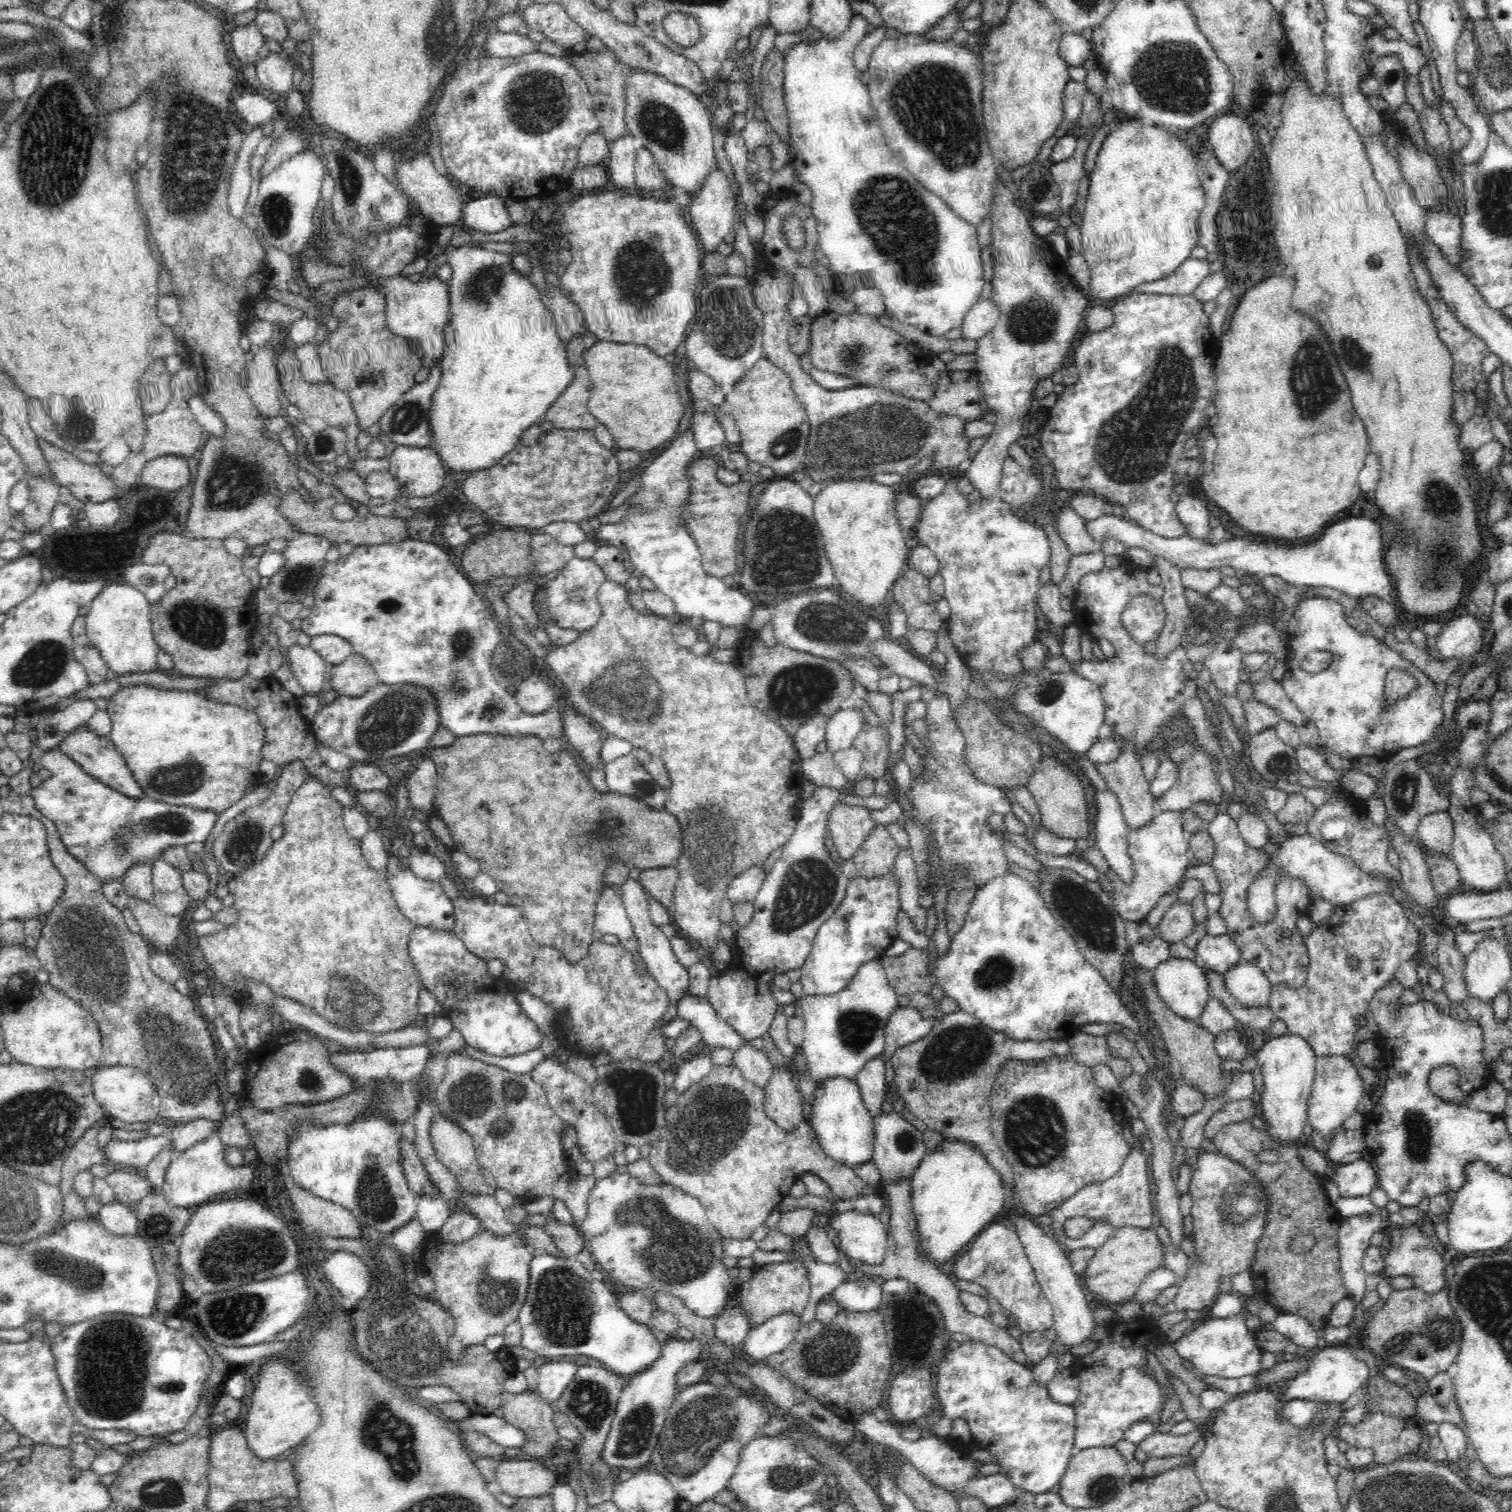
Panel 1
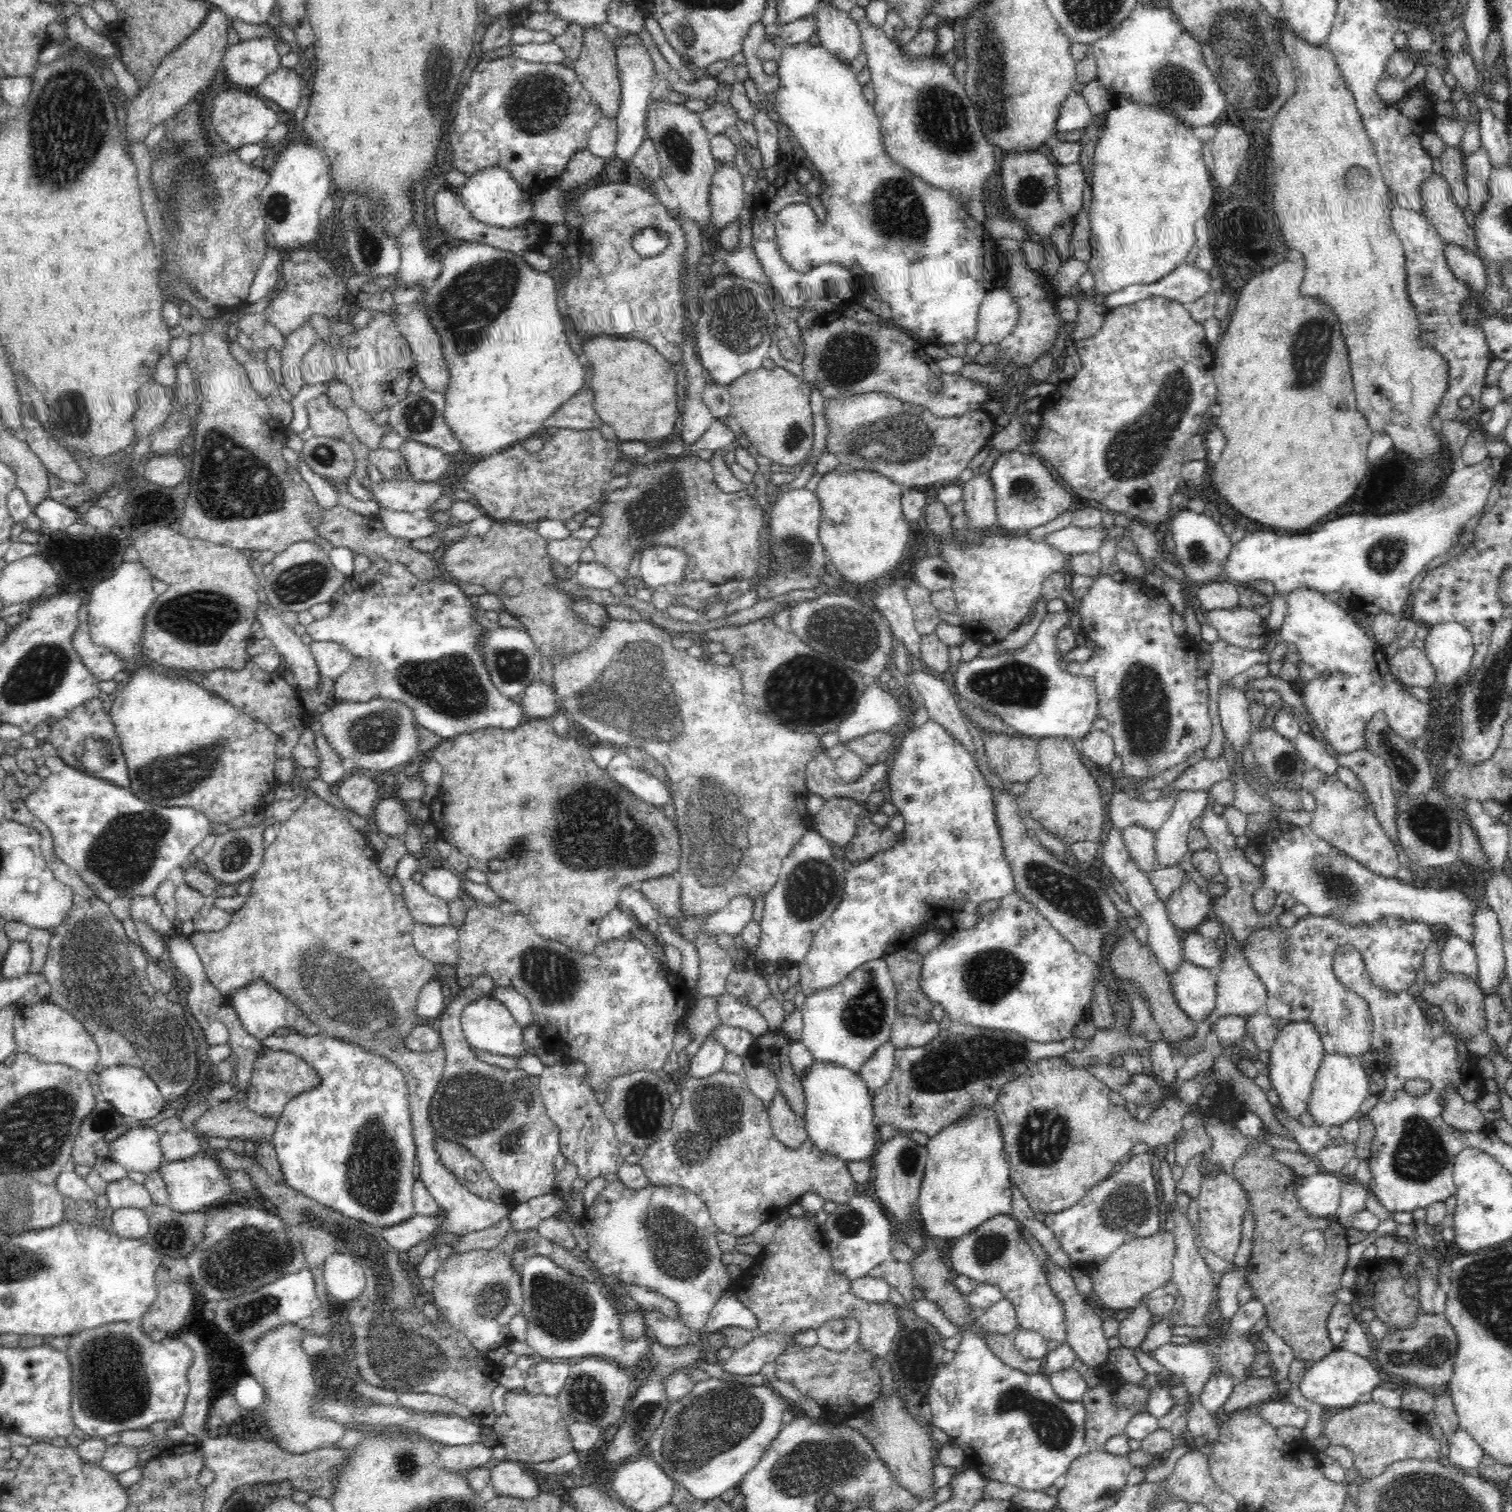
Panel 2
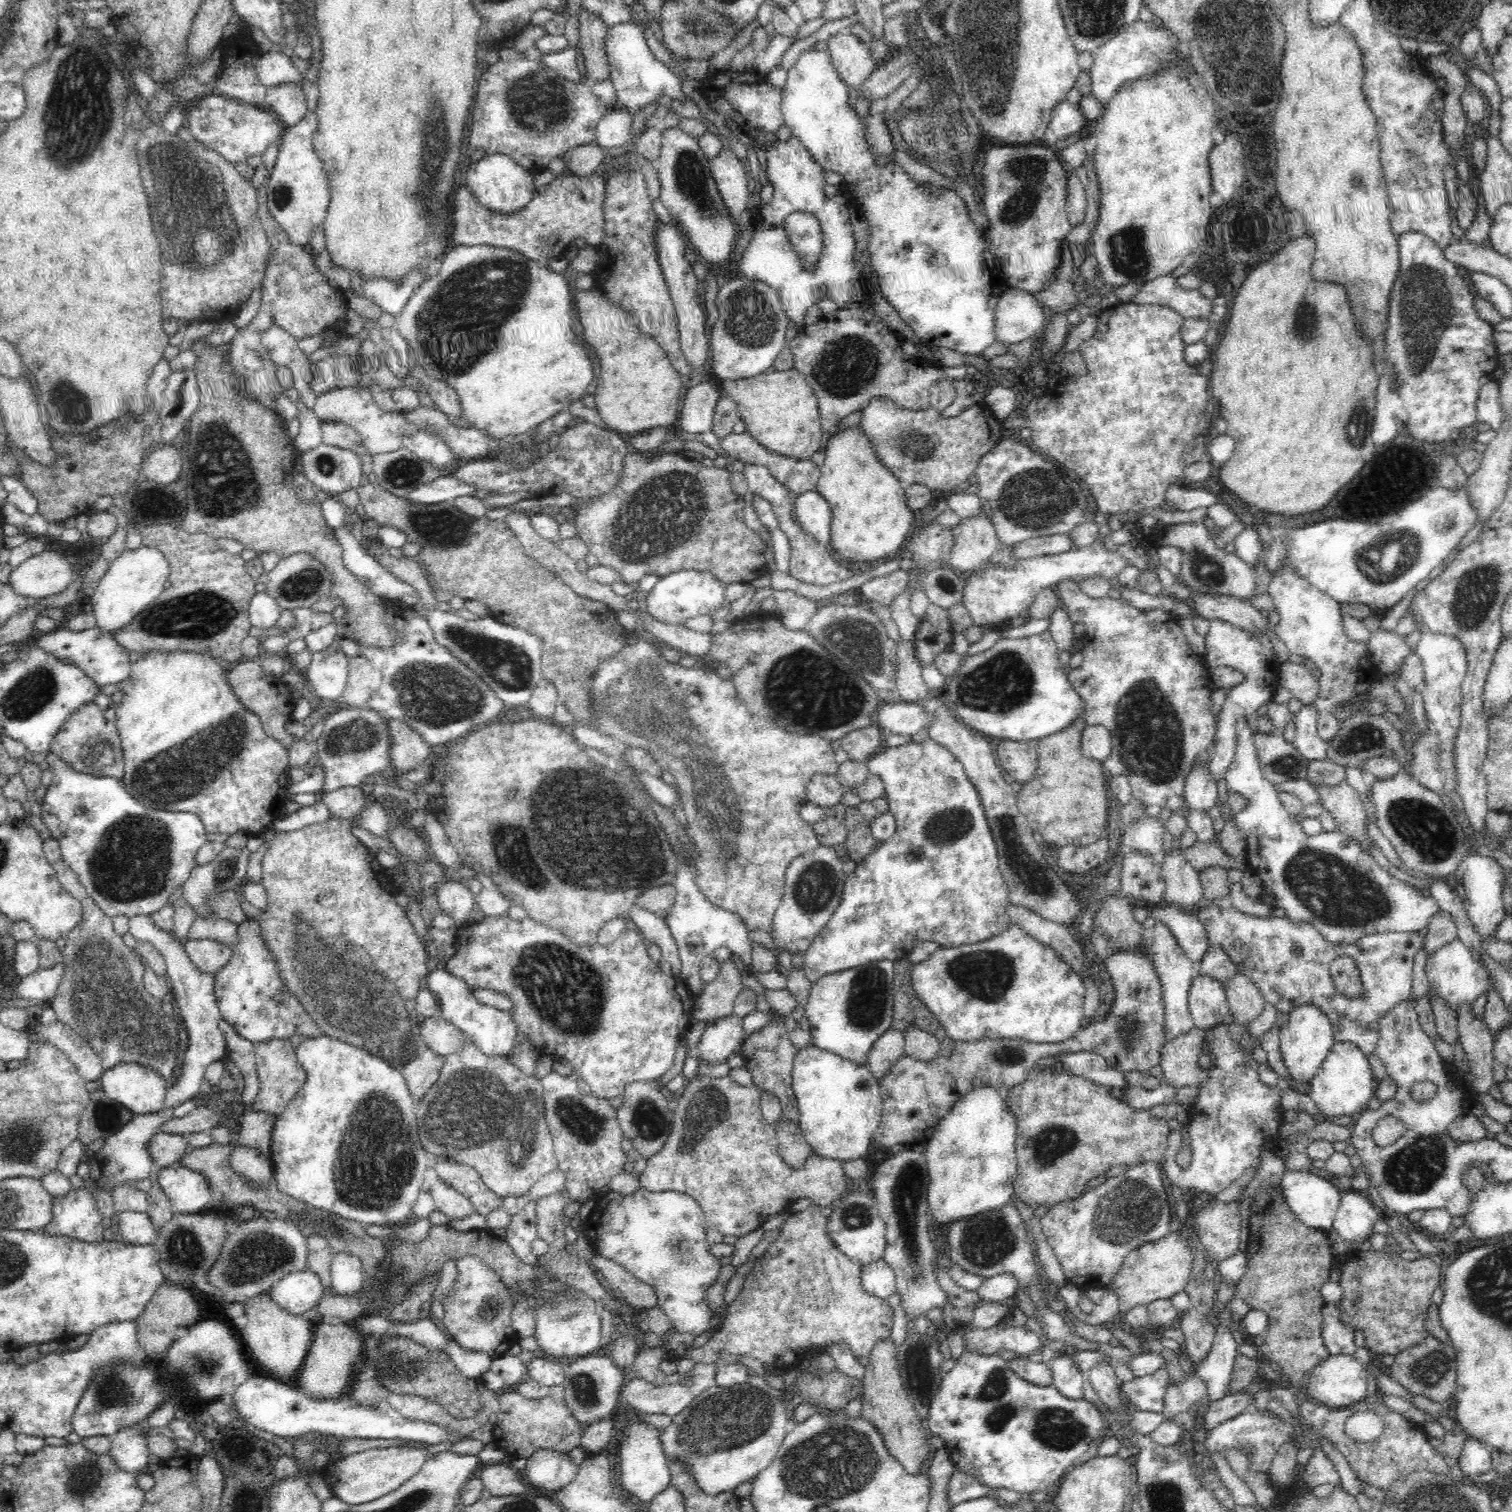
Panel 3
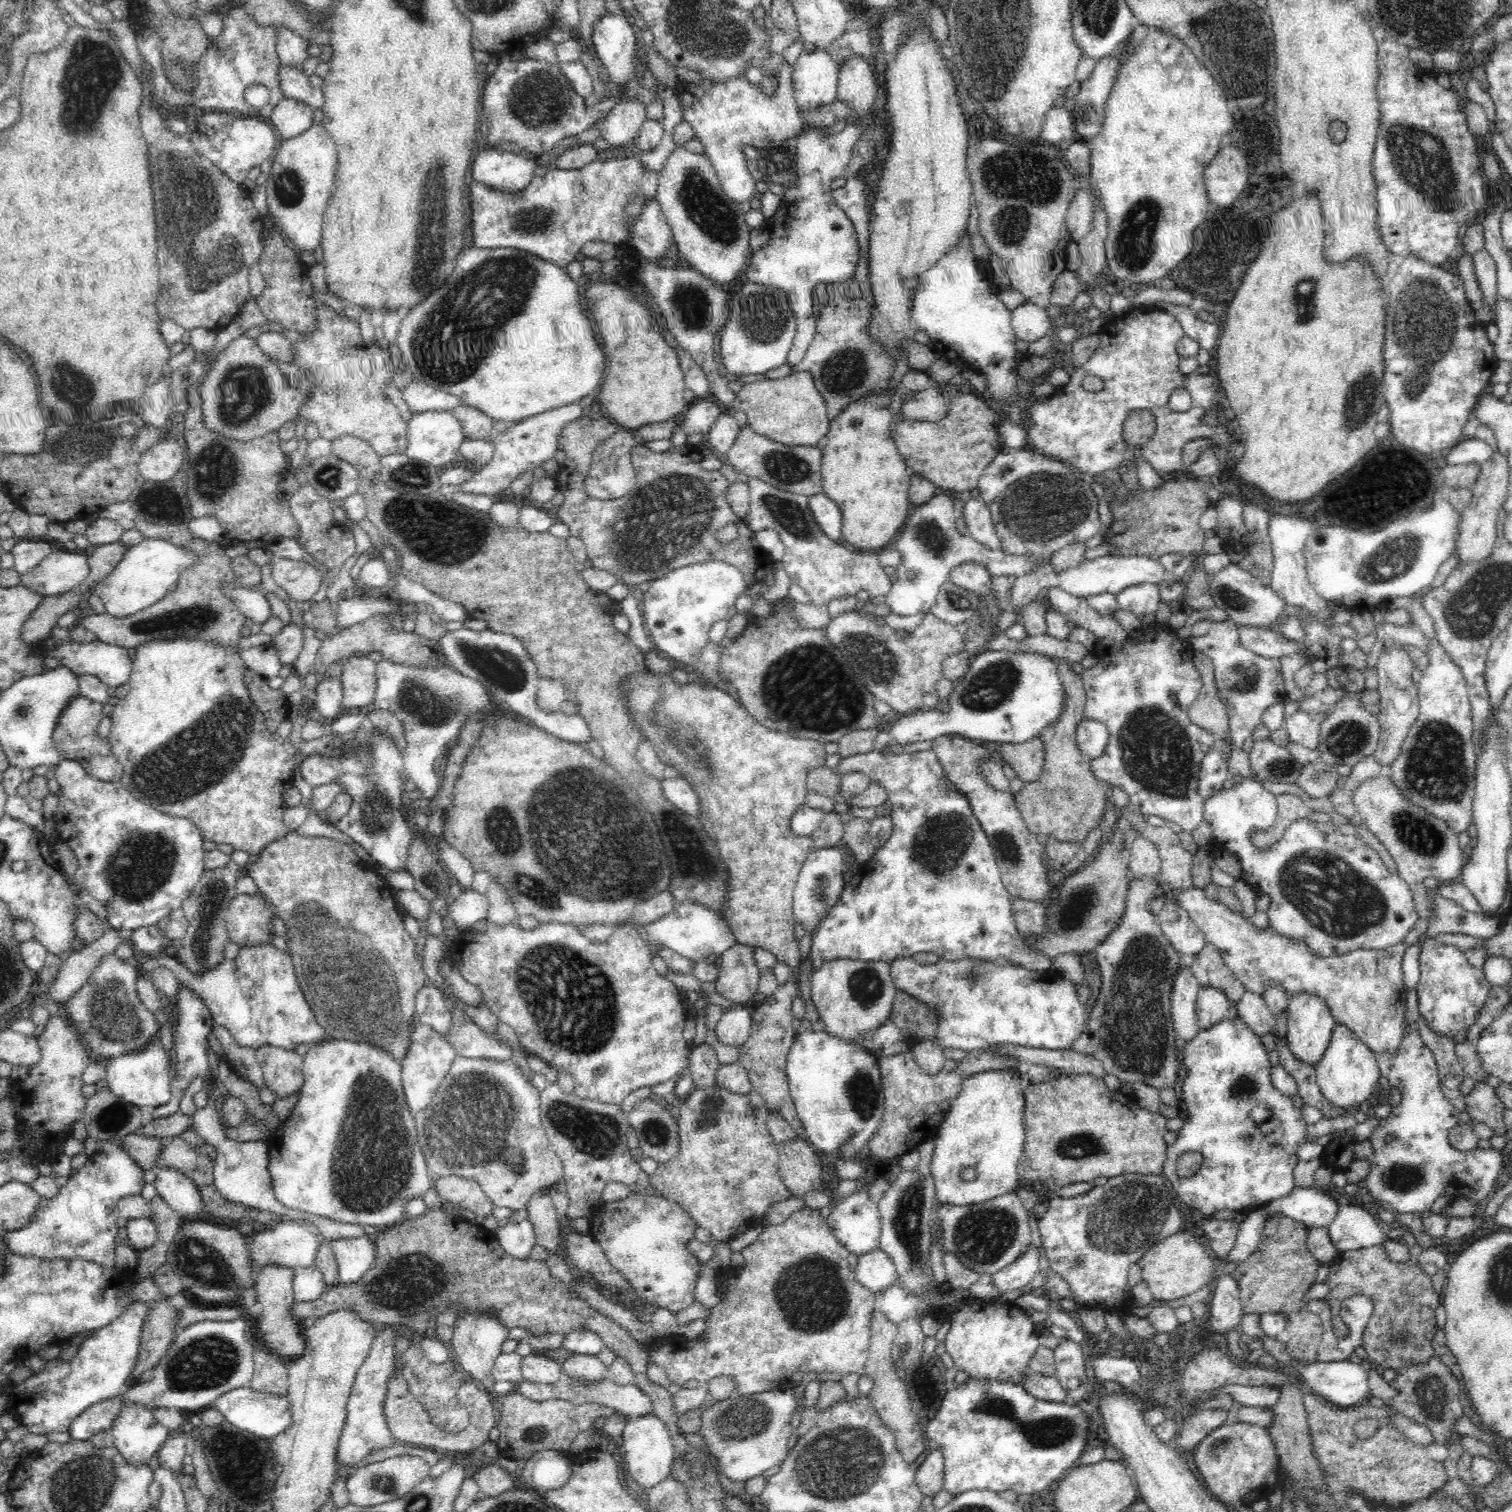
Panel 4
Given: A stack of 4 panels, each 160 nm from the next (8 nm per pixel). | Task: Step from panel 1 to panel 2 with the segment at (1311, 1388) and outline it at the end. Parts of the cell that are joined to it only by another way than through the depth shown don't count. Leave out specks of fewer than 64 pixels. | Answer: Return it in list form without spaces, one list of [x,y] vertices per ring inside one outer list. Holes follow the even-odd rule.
[[[1335,1349],[1325,1358],[1307,1366],[1307,1370],[1298,1383],[1300,1392],[1313,1404],[1318,1403],[1323,1407],[1350,1408],[1358,1403],[1362,1394],[1372,1392],[1380,1384],[1380,1368],[1374,1360],[1362,1358],[1352,1352]]]

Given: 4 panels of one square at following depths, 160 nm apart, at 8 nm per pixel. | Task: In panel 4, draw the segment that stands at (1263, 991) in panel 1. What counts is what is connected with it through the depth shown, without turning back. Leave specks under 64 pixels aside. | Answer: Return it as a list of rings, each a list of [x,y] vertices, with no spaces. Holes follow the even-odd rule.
[[[1246,990],[1241,1000],[1234,1004],[1238,1009],[1238,1016],[1252,1032],[1257,1035],[1277,1034],[1276,1015],[1265,1004],[1262,994]]]

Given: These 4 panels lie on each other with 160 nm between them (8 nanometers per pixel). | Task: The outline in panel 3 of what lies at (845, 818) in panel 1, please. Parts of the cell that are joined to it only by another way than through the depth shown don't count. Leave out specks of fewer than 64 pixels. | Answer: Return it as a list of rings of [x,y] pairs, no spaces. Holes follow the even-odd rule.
[[[836,804],[824,809],[824,817],[813,824],[814,832],[822,846],[834,847],[845,842],[848,829],[845,826],[845,812],[848,810],[842,804]]]

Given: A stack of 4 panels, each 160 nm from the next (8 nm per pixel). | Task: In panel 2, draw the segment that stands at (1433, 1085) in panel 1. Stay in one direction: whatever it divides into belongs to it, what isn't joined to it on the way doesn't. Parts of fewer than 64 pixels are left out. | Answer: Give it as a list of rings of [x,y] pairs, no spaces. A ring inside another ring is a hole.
[[[1451,1084],[1444,1095],[1446,1095],[1446,1100],[1444,1100],[1444,1106],[1442,1106],[1442,1118],[1454,1130],[1480,1132],[1484,1126],[1490,1125],[1475,1101],[1466,1102],[1462,1100],[1462,1097]]]

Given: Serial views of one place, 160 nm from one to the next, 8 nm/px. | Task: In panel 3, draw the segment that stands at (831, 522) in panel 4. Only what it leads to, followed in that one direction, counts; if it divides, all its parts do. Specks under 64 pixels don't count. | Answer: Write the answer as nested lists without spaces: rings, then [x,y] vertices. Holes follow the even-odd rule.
[[[802,491],[793,499],[791,520],[814,542],[829,544],[832,509],[828,501],[816,491]]]

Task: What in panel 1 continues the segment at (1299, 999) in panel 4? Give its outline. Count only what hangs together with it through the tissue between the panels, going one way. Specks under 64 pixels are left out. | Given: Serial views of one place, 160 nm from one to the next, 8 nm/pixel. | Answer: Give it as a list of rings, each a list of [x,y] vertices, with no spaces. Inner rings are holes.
[[[1290,1032],[1279,1037],[1267,1038],[1257,1051],[1257,1064],[1262,1070],[1262,1076],[1264,1076],[1264,1094],[1262,1094],[1262,1104],[1259,1104],[1258,1108],[1262,1108],[1262,1112],[1264,1112],[1262,1116],[1268,1122],[1268,1130],[1265,1130],[1265,1136],[1267,1138],[1280,1138],[1273,1144],[1286,1142],[1286,1140],[1296,1142],[1296,1138],[1300,1138],[1300,1134],[1302,1134],[1304,1122],[1307,1121],[1309,1095],[1311,1094],[1313,1078],[1316,1074],[1316,1057],[1314,1052],[1312,1052],[1312,1047],[1308,1045],[1308,1041]]]

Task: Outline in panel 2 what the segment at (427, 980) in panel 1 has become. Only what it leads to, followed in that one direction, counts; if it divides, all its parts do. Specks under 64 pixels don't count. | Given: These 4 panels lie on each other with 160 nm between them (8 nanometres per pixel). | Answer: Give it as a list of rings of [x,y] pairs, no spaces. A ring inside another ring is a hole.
[[[415,923],[414,946],[421,956],[432,961],[434,965],[436,963],[449,964],[454,967],[459,964],[460,958],[456,930],[456,927],[451,924],[448,926],[428,926]],[[480,996],[466,1004],[461,1014],[461,1029],[464,1031],[466,1040],[473,1048],[490,1052],[490,1054],[517,1057],[530,1051],[530,1055],[540,1057],[542,1063],[546,1066],[565,1061],[559,1054],[547,1051],[544,1045],[538,1046],[538,1048],[529,1048],[527,1044],[523,1044],[523,1027],[515,1021],[508,1008],[492,996]]]

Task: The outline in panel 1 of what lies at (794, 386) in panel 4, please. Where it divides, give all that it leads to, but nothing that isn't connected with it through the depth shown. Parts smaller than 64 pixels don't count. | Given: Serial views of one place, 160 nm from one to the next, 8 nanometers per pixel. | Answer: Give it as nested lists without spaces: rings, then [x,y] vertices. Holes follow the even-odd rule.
[[[757,359],[756,364],[725,396],[725,400],[725,406],[740,431],[742,452],[748,460],[769,466],[777,476],[786,476],[802,469],[811,426],[802,403],[793,393],[788,374],[768,359]]]

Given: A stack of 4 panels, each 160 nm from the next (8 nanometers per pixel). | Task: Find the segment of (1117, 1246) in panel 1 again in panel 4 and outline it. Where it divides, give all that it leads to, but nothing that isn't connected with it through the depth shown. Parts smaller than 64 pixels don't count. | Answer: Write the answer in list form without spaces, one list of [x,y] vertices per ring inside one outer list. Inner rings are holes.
[[[1181,1230],[1152,1246],[1138,1264],[1142,1268],[1142,1281],[1148,1283],[1153,1298],[1169,1301],[1196,1293],[1212,1282],[1216,1268],[1214,1261],[1200,1242]]]

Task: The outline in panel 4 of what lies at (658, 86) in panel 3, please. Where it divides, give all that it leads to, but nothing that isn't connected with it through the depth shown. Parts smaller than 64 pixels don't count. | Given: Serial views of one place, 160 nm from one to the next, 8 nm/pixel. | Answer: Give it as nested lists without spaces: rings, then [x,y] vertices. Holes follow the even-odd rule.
[[[614,13],[603,14],[594,30],[595,54],[608,68],[612,84],[630,84],[636,78],[636,38],[632,21]]]

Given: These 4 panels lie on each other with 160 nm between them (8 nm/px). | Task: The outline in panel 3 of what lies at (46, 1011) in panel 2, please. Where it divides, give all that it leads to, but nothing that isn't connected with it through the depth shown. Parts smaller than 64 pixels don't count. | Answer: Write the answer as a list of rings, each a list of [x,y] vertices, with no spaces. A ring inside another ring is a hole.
[[[40,1018],[31,1020],[31,1023],[23,1028],[31,1044],[45,1042],[60,1049],[60,1052],[64,1053],[64,1056],[76,1066],[76,1070],[80,1071],[85,1081],[92,1082],[102,1076],[105,1070],[99,1056],[67,1023],[57,1020],[55,1023],[42,1025],[40,1021]]]

